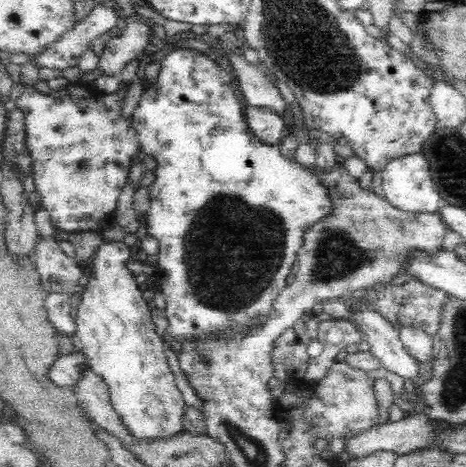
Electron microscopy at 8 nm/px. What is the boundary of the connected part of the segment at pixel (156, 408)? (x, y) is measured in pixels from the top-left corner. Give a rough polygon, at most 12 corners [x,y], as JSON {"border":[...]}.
{"border":[[101,236],[71,344],[139,439],[182,429],[164,341]]}

